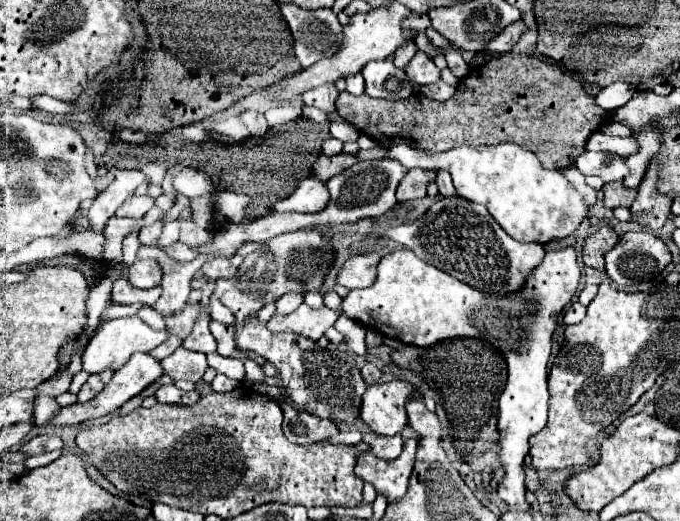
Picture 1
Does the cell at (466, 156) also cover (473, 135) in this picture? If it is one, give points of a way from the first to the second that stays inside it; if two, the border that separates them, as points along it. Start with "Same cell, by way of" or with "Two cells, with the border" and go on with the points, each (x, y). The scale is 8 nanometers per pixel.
Two cells, with the border (427, 152), (436, 153), (450, 151), (451, 149), (462, 147), (464, 144), (473, 147), (478, 147), (481, 145), (497, 146), (503, 143), (512, 143)

